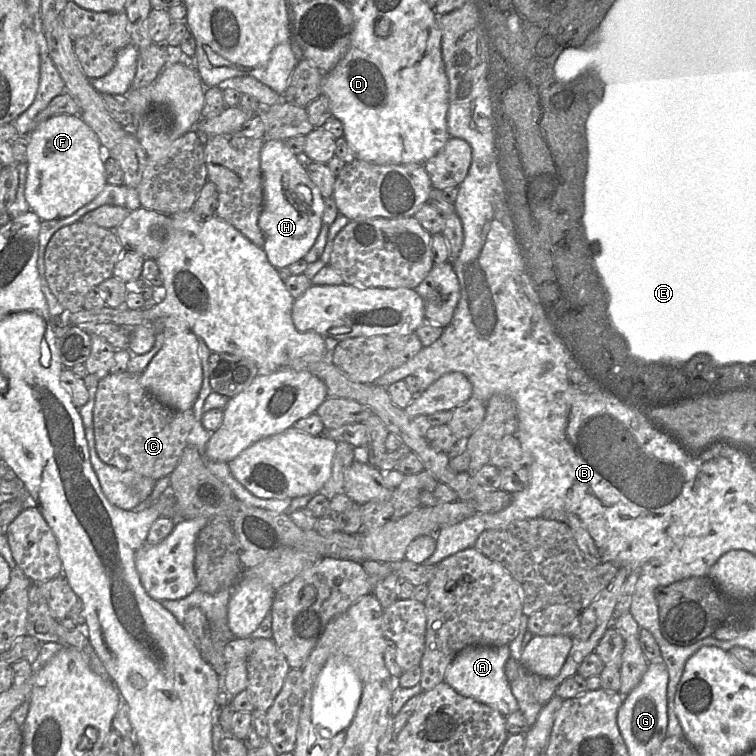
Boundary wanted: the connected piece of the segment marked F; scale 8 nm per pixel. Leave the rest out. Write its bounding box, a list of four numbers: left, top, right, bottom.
[25,115,107,221]

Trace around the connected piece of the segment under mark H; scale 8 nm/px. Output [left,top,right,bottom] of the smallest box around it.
[258,139,325,268]

